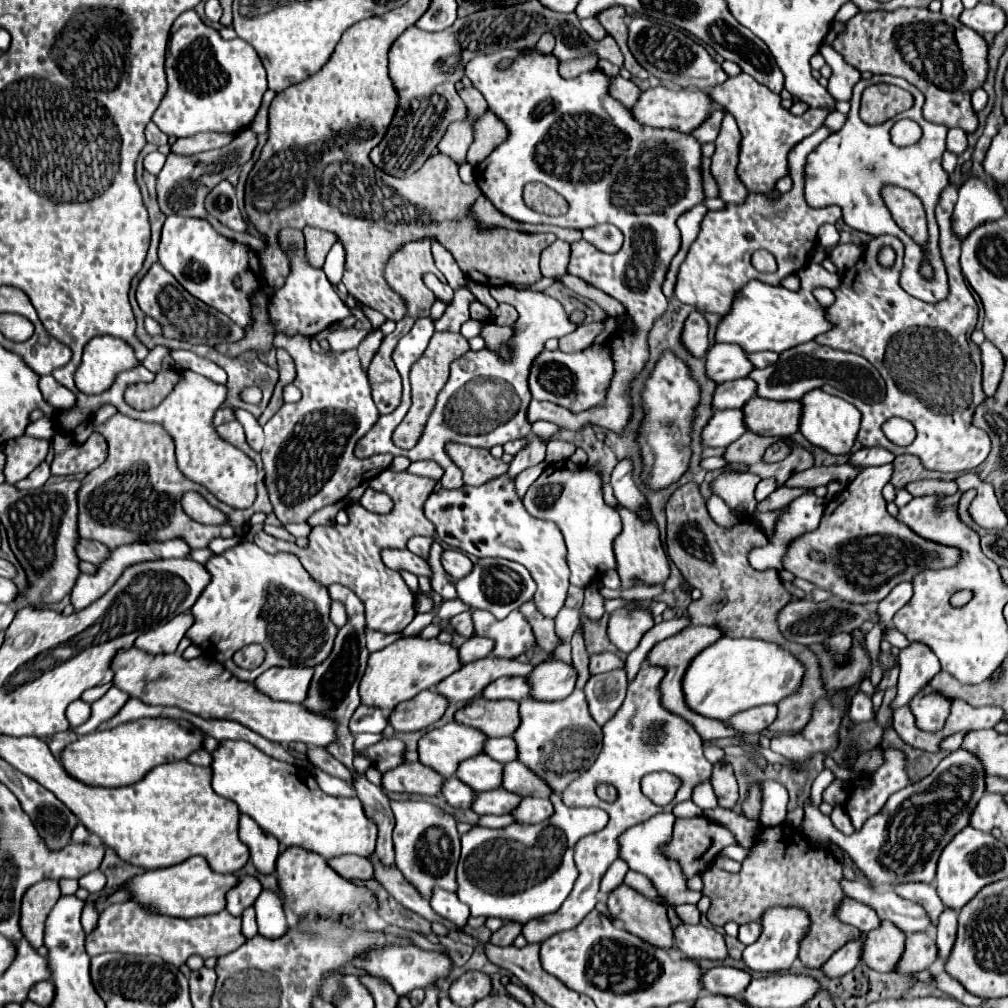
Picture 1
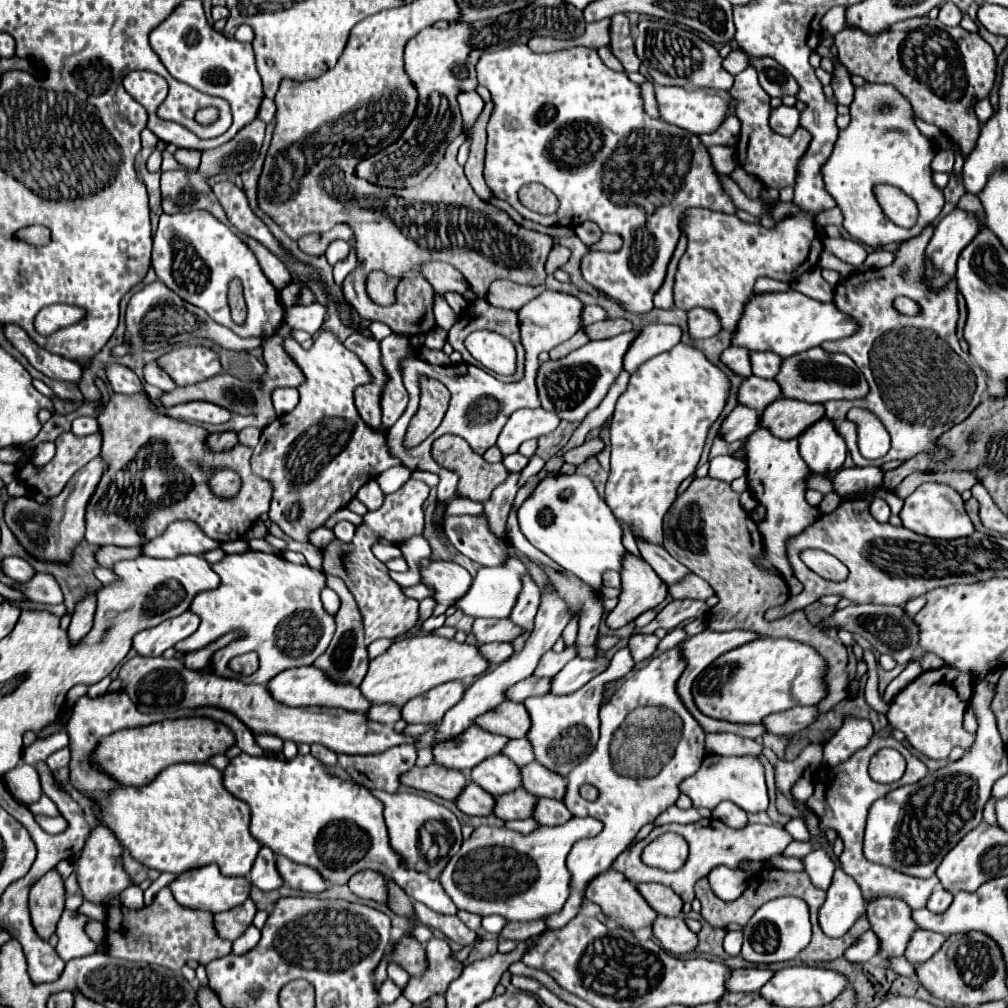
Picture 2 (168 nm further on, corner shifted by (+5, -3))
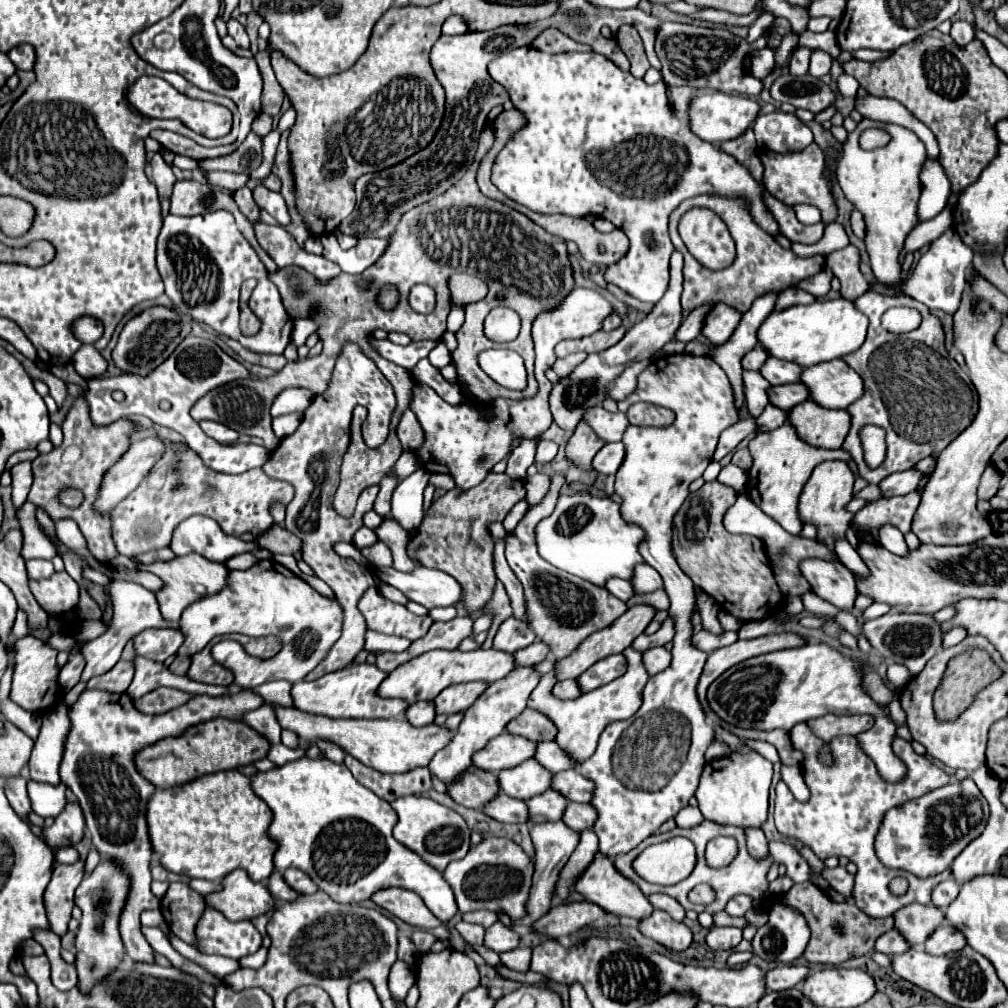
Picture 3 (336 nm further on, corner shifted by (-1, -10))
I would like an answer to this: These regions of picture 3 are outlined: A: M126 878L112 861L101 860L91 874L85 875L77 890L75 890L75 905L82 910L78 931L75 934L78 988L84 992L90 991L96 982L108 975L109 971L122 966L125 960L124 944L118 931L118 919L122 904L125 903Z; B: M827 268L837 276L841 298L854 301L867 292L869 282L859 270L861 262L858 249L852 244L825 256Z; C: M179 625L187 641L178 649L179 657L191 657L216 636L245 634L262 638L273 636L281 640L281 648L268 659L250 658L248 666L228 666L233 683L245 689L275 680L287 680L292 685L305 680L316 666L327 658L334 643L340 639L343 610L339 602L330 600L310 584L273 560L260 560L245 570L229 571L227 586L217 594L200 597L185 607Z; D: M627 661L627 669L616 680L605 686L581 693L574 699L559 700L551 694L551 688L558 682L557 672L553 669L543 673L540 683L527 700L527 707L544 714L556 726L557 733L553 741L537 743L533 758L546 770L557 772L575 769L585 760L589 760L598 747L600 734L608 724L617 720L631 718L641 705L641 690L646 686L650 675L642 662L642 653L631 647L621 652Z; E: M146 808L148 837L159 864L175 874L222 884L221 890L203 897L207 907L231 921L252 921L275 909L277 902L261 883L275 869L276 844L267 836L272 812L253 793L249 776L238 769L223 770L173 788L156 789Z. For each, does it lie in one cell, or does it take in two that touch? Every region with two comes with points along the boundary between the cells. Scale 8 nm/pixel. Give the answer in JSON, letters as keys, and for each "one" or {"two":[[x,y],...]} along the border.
{"A":"one","B":"one","C":"one","D":{"two":[[554,740],[566,754],[577,767]]},"E":{"two":[[218,880],[232,869],[240,868],[251,879],[260,882]]}}

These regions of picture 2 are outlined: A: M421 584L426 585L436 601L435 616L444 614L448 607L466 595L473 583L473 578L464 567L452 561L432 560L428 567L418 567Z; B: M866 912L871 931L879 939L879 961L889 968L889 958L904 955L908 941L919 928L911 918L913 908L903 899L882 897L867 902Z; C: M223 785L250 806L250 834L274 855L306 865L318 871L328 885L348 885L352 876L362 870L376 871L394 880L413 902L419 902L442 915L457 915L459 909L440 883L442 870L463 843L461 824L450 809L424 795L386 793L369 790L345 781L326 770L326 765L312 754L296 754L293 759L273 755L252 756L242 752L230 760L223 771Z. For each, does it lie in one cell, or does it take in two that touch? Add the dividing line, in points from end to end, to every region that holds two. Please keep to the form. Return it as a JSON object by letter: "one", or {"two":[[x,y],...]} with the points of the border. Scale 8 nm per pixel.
{"A":"one","B":"one","C":{"two":[[371,790],[382,803],[382,815],[392,848],[409,867],[438,879]]}}

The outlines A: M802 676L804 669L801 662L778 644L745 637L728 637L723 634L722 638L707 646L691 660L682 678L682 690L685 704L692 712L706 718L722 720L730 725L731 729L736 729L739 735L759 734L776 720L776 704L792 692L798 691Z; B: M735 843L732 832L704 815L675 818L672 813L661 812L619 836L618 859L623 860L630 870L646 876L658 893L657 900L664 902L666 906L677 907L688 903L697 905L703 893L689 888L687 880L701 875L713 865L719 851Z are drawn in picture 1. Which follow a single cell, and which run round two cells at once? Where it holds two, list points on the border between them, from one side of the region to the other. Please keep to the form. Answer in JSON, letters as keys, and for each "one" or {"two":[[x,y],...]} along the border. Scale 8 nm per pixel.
{"A":{"two":[[775,705],[773,703],[766,703],[748,707],[735,713],[725,722]]},"B":{"two":[[676,818],[673,821],[671,839],[664,850],[678,862],[688,878]]}}

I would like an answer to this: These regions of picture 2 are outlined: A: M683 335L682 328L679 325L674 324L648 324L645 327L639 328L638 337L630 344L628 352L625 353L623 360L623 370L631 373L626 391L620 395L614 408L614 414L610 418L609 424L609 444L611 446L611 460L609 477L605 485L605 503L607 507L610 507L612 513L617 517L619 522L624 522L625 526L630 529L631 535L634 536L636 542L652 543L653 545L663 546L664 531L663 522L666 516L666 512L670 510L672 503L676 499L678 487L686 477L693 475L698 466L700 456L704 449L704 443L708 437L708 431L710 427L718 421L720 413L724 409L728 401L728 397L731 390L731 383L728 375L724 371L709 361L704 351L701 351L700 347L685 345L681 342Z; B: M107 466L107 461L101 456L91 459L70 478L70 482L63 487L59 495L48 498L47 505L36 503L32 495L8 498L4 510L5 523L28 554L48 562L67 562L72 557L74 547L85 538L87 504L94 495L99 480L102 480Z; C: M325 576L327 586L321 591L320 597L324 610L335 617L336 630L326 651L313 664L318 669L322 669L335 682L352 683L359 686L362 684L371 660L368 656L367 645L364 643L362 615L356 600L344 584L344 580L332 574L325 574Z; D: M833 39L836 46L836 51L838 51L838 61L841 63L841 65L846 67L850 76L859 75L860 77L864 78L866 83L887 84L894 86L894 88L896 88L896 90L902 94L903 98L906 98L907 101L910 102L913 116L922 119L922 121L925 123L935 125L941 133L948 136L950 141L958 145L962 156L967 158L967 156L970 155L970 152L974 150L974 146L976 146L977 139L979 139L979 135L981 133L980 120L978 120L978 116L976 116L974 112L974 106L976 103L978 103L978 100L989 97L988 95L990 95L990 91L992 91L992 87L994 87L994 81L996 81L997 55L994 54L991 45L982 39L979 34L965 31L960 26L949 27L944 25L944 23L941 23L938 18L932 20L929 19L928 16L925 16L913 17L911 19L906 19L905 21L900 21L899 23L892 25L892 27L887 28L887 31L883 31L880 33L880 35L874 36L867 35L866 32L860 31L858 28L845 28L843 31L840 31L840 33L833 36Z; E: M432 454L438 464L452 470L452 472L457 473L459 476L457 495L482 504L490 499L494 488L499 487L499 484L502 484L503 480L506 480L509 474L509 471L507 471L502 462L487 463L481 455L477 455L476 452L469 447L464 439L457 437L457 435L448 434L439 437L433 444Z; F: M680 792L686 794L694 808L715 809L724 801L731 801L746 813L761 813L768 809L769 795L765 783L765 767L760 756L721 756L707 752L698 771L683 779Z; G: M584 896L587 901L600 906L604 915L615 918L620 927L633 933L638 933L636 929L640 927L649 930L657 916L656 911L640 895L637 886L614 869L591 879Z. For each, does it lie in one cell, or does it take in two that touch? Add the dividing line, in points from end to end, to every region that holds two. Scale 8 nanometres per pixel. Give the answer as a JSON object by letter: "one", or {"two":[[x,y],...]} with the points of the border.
{"A":{"two":[[680,342],[664,352],[657,353],[648,358],[631,374]]},"B":"one","C":{"two":[[326,586],[332,589],[339,598],[339,607],[335,616]]},"D":"one","E":"one","F":"one","G":"one"}

